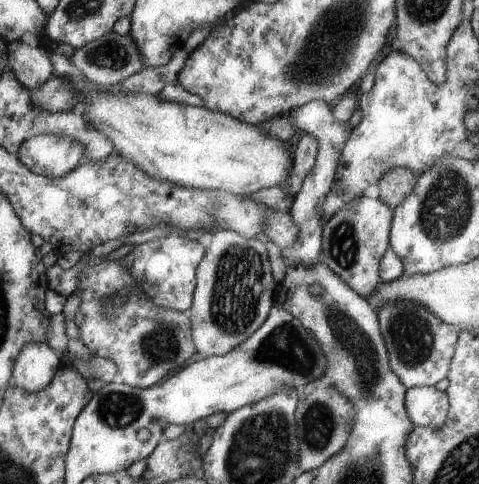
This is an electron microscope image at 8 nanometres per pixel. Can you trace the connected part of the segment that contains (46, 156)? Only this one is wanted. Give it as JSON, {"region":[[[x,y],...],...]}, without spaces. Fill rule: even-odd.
{"region":[[[58,133],[34,134],[20,145],[17,156],[33,173],[65,177],[82,164],[85,146]]]}

